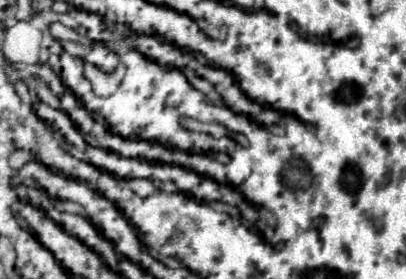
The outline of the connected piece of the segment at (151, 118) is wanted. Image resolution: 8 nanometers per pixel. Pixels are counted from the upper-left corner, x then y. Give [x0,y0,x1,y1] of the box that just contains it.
[83,51,248,153]

